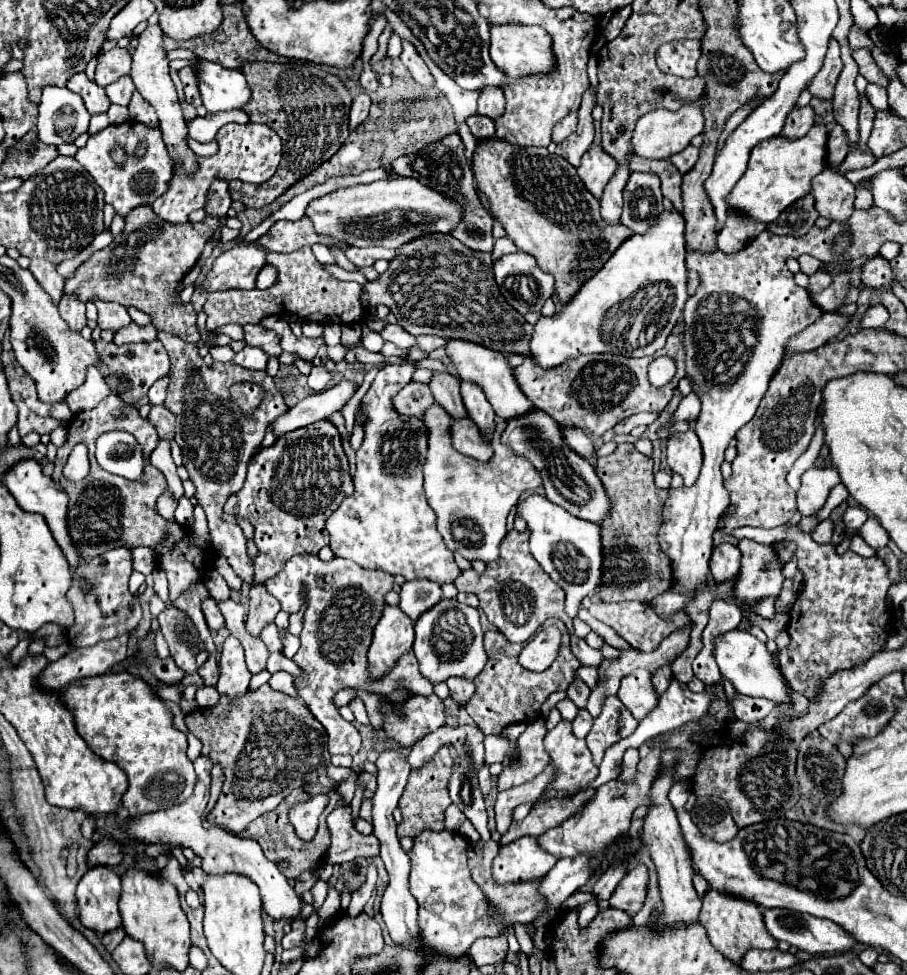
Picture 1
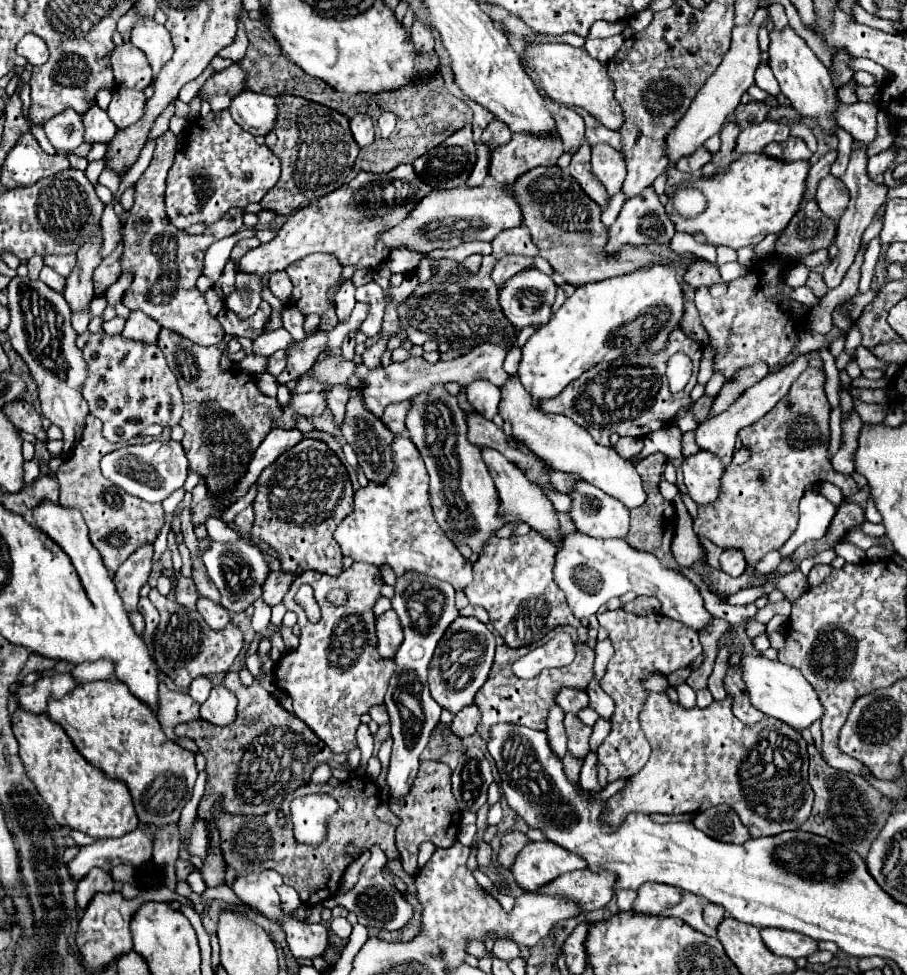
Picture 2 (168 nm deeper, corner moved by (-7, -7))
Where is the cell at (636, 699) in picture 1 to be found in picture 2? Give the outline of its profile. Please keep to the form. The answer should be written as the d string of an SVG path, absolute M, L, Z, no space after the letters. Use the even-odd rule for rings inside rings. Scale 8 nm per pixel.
M651 692L641 712L641 726L651 742L653 752L649 762L635 776L627 780L627 786L609 798L607 802L609 810L603 818L611 826L621 824L621 820L629 812L697 814L709 810L711 806L727 804L739 814L741 822L749 828L753 838L763 838L763 836L781 834L785 830L799 830L801 824L809 818L813 806L813 790L807 780L807 764L809 764L807 742L789 724L765 716L757 724L745 726L733 718L729 696L723 702L713 702L707 708L687 710L679 704L673 704L665 694Z

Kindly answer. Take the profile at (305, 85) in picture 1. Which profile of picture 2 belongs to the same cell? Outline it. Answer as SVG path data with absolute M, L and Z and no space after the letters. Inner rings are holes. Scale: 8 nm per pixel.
M285 94L275 100L279 106L279 116L275 122L275 130L265 136L265 144L269 146L269 150L273 150L273 154L277 154L277 158L281 158L281 178L265 194L261 206L265 210L275 210L279 216L287 216L313 198L341 188L343 182L351 176L353 164L359 156L359 146L351 136L347 116L299 96Z

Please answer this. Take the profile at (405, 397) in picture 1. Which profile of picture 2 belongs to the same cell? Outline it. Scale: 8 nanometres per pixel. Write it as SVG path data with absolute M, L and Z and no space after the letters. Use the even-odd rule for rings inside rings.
M397 402L397 404L389 404L383 414L381 414L381 422L385 424L387 430L391 430L393 434L403 434L405 432L405 416L407 416L407 408L409 402Z

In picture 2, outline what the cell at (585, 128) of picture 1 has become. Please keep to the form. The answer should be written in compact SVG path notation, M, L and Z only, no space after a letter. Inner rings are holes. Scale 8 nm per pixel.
M583 142L579 152L573 156L573 160L569 164L569 174L581 184L585 194L589 194L589 198L593 198L601 206L601 210L605 210L609 206L611 198L609 198L609 194L605 194L605 188L601 186L601 182L591 172L589 156L591 156L591 146L587 142Z

